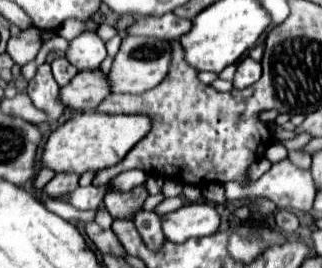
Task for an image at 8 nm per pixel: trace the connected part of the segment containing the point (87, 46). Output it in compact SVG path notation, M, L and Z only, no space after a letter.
M83 32L69 42L65 56L71 64L75 64L77 70L97 70L107 56L107 50L105 42L97 34Z

